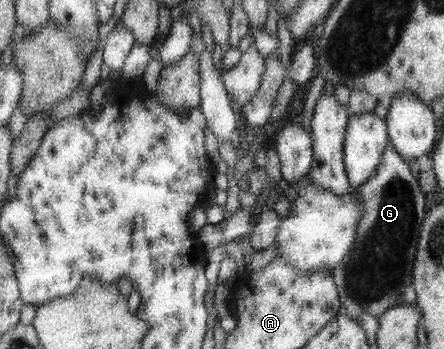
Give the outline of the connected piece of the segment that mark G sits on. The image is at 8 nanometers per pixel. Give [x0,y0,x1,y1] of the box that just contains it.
[332,143,427,322]

